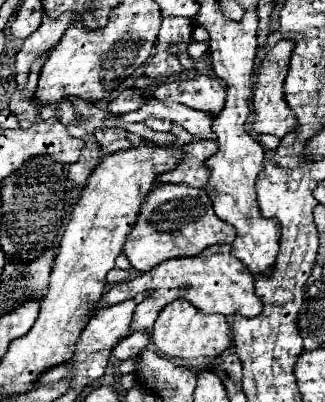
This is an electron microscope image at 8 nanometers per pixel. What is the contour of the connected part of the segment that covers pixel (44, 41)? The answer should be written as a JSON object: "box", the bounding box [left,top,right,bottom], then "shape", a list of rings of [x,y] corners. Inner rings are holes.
{"box":[16,16,72,88],"shape":[[[44,16],[40,28],[24,40],[24,46],[16,56],[16,88],[26,86],[30,64],[36,58],[40,58],[44,52],[56,48],[62,34],[70,26],[70,22],[72,22],[72,16],[64,16],[64,20],[48,20],[48,16]]]}

